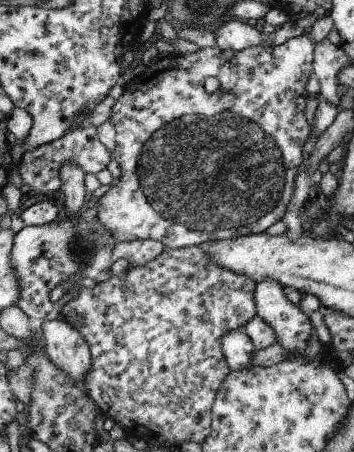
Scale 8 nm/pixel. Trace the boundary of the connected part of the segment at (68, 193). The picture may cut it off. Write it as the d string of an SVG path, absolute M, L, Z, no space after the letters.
M64 165L59 172L61 180L60 190L63 192L63 202L67 219L74 219L79 216L76 212L85 200L85 188L83 185L84 174L74 165Z

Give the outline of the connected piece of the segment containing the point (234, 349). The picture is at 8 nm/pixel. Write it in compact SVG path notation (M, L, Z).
M241 329L226 333L221 340L221 349L229 371L241 371L251 366L254 349Z

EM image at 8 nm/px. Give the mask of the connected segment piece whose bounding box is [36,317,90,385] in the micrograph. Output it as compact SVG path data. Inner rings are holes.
M60 317L51 321L43 320L36 325L43 333L43 350L48 360L81 385L90 366L85 340Z

